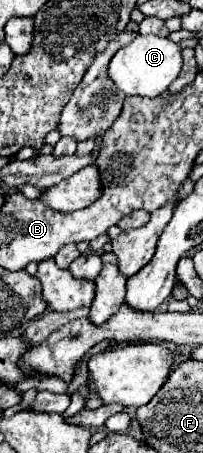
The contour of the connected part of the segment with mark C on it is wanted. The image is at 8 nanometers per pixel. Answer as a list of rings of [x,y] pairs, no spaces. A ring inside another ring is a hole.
[[[138,35],[130,45],[122,47],[110,61],[110,79],[126,95],[156,97],[168,89],[168,85],[180,75],[182,69],[182,49],[168,37],[158,35]]]

